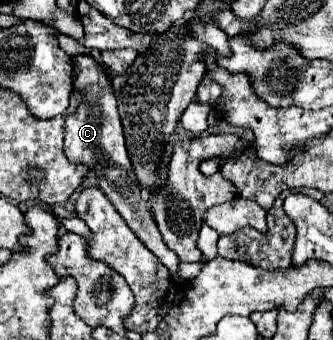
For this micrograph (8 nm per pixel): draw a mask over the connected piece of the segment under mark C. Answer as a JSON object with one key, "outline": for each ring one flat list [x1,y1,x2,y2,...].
{"outline":[[92,56,74,58,74,88,82,92,82,102,78,110,66,118,66,138,64,150,70,162,86,164,98,176,98,186,124,218,128,228,138,236,138,240,178,278,178,256,162,242,162,234,154,222,152,212,148,212,148,202,142,202,140,188,136,186,136,176,126,152,122,124,116,108,116,98,112,94,110,78,104,74,102,66]]}

